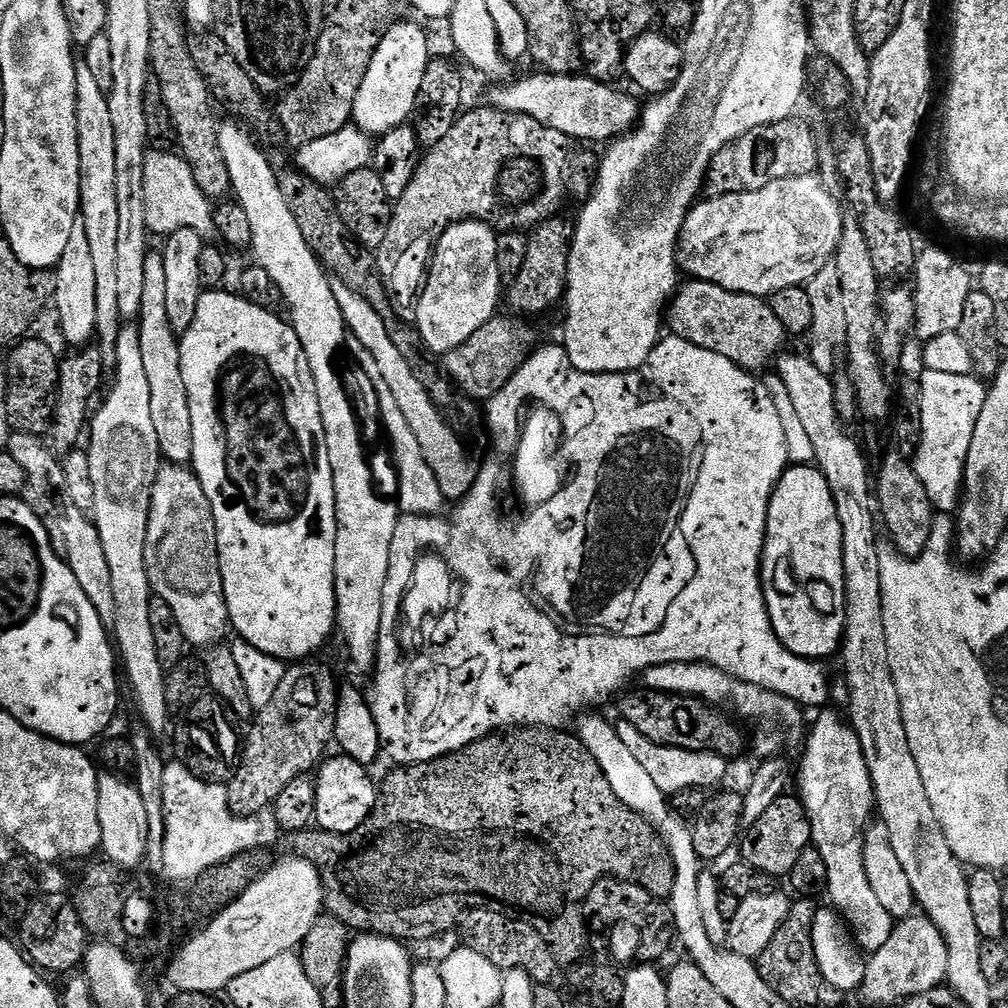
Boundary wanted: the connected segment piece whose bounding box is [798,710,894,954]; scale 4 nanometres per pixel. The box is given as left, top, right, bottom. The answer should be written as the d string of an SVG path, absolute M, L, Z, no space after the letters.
M821 711L817 715L821 716L813 724L811 721L806 743L802 748L804 757L800 760L800 772L798 768L798 780L800 776L798 795L804 804L806 814L810 818L812 844L826 861L827 895L832 896L831 907L843 917L845 923L851 928L852 935L855 936L857 946L861 952L871 954L882 950L882 946L886 946L894 927L892 913L883 908L882 902L878 902L877 895L870 888L870 878L866 878L864 833L876 812L876 795L870 778L870 770L866 766L864 751L855 730L852 729L851 723L843 715L840 717L838 713L828 711Z

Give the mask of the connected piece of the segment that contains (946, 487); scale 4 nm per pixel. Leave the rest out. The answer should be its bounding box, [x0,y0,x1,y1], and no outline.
[914,371,988,513]

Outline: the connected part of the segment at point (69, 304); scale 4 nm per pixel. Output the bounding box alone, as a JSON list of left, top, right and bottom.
[54,218,98,349]

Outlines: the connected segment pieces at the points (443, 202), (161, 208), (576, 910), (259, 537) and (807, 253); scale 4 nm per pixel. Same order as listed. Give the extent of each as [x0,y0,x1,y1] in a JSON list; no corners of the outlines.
[[375,107,588,321],[146,150,215,238],[291,728,674,966],[179,290,336,662],[676,174,846,298]]

